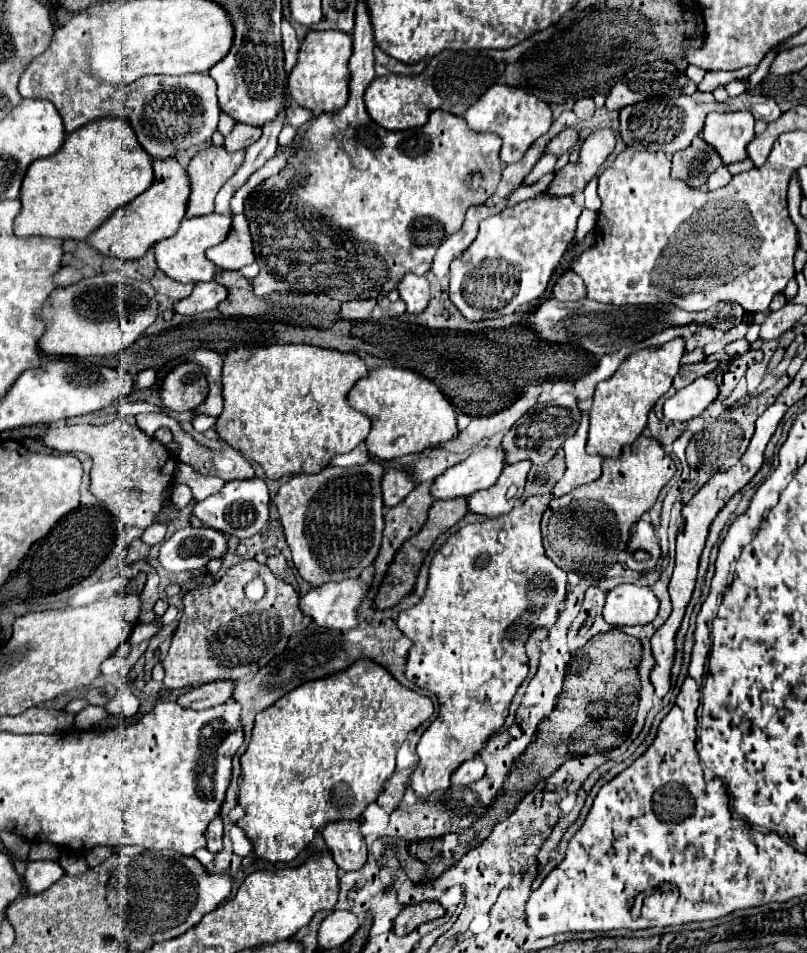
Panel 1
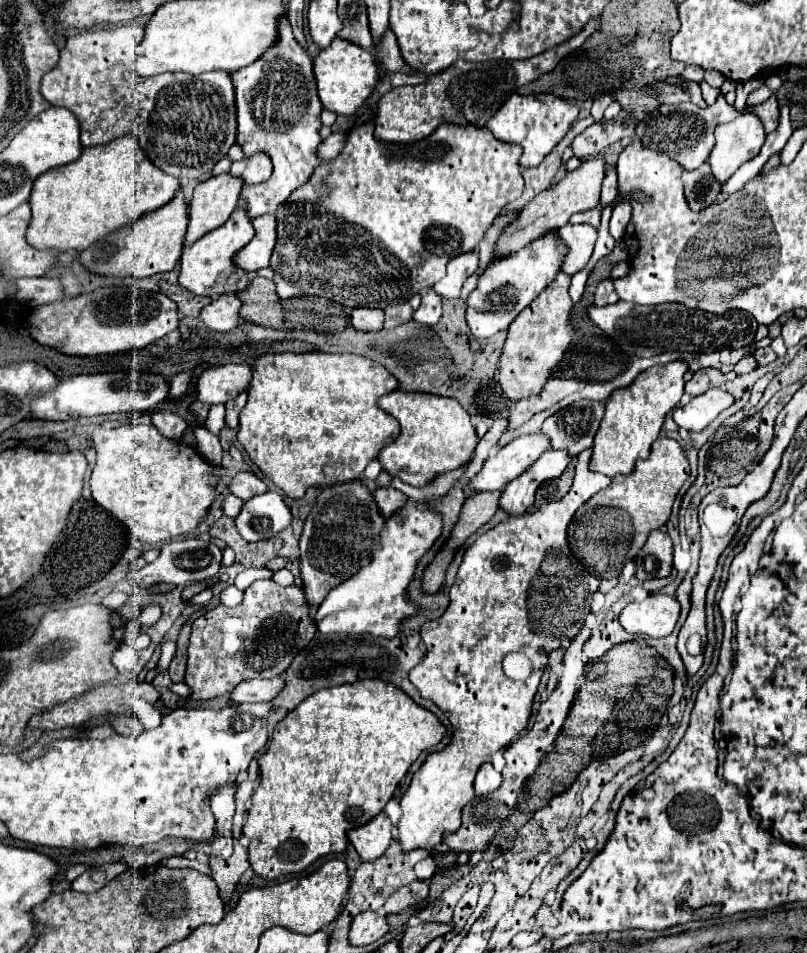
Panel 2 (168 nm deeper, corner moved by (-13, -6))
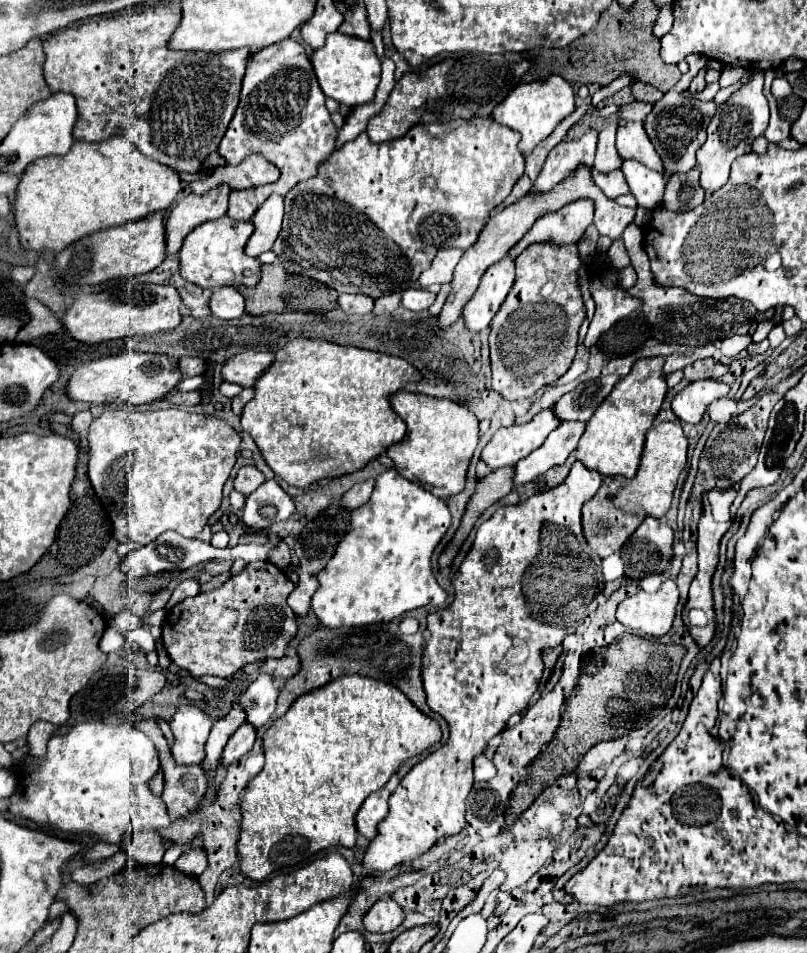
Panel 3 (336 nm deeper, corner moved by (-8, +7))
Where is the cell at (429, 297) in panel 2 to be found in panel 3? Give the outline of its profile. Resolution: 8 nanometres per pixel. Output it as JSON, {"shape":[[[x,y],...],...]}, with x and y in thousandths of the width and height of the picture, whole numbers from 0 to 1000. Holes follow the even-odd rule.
{"shape":[[[506,302],[498,308],[498,321],[506,325],[528,325],[538,317],[538,308],[530,304],[518,304],[518,302]]]}

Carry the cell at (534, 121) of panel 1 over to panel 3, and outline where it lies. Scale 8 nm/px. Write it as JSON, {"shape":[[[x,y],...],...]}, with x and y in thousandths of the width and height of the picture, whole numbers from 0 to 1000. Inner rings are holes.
{"shape":[[[679,80],[674,84],[662,84],[662,86],[647,86],[617,113],[612,113],[610,124],[617,126],[620,130],[627,130],[629,134],[644,139],[644,159],[652,164],[657,162],[677,143],[684,141],[684,136],[711,115],[711,94],[709,90],[694,82],[694,80]]]}

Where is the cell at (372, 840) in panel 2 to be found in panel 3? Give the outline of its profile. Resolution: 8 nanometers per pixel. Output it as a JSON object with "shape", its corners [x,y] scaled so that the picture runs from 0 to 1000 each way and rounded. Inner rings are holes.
{"shape":[[[471,827],[451,839],[449,848],[441,854],[441,871],[446,877],[463,881],[463,875],[468,875],[468,863],[481,854],[481,837],[483,831],[478,827]]]}

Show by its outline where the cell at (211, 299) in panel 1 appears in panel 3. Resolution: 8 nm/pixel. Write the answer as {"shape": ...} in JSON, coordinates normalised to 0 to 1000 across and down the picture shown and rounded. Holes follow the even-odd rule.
{"shape":[[[290,300],[268,302],[260,311],[260,327],[275,336],[290,336],[302,329],[302,313]]]}

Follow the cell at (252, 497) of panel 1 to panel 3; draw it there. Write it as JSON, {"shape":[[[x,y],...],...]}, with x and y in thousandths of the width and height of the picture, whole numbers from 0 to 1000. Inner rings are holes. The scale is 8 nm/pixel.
{"shape":[[[330,504],[307,523],[300,535],[300,548],[312,556],[332,556],[364,537],[362,523],[342,504]]]}

